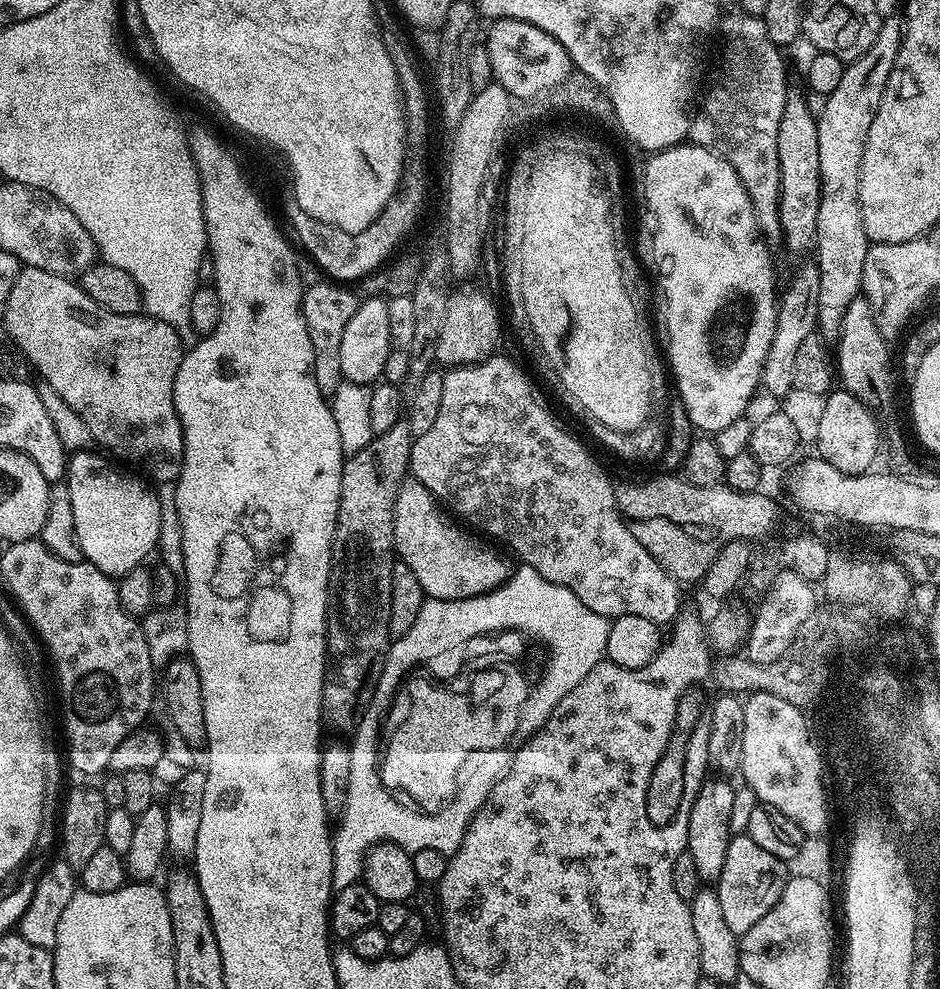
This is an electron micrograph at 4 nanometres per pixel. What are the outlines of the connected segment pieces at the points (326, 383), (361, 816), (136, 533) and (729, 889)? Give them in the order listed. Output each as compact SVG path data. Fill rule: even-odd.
M324 282L328 284L312 284L303 289L300 298L302 318L306 322L306 330L310 336L312 347L312 376L318 382L321 392L331 394L342 382L340 371L342 362L338 358L338 350L342 342L342 330L346 322L354 314L358 296L351 287L340 282Z
M520 566L520 569L517 572L515 569L503 584L499 584L496 588L491 588L490 591L482 592L477 596L462 598L461 600L425 599L422 610L418 610L418 618L414 618L414 624L410 626L410 630L406 630L406 634L395 637L389 643L388 654L384 658L380 677L376 679L376 688L368 697L366 707L359 713L354 724L356 733L353 734L349 747L350 776L346 782L344 807L338 812L340 825L337 828L335 825L334 831L331 833L332 857L334 858L333 889L345 888L361 879L364 871L364 857L367 856L373 844L381 842L396 844L398 847L406 849L410 854L418 850L438 850L445 854L451 854L458 850L458 846L464 837L465 816L463 810L460 809L459 799L449 800L435 814L417 810L412 806L403 808L399 804L401 801L394 798L393 793L385 788L380 780L378 767L380 745L377 744L380 738L380 719L383 718L384 711L387 710L388 703L392 700L392 694L395 690L397 692L401 682L417 667L417 664L426 659L427 656L440 652L440 648L449 648L451 644L457 644L460 636L473 636L473 634L479 633L483 629L498 628L500 624L520 624L520 628L532 628L532 632L540 632L540 636L544 636L544 641L548 647L548 669L546 670L544 684L535 686L529 691L526 702L520 711L515 739L523 742L530 739L539 728L544 727L544 724L552 716L554 706L558 706L558 702L562 702L562 698L566 698L566 694L570 694L570 690L574 690L574 686L578 686L578 682L582 682L582 678L586 678L586 674L590 674L590 670L594 670L594 666L605 659L604 651L606 650L609 623L609 617L594 614L594 610L586 607L573 592L566 590L566 586L546 582L546 578L542 578L542 574L538 574L538 570L527 566Z
M76 450L69 455L66 483L70 490L70 503L74 506L74 530L78 534L78 546L89 564L98 566L107 576L119 578L130 570L141 567L148 555L157 551L159 527L162 525L162 510L159 498L143 479L135 480L124 472L119 472L112 464L107 464L99 451Z
M745 834L729 839L726 860L722 862L720 876L714 881L714 891L718 898L718 906L722 906L722 918L726 918L726 926L730 926L737 938L748 932L750 926L758 922L758 918L762 918L776 905L784 889L784 868L781 860L762 850L762 846L757 846L754 838Z

